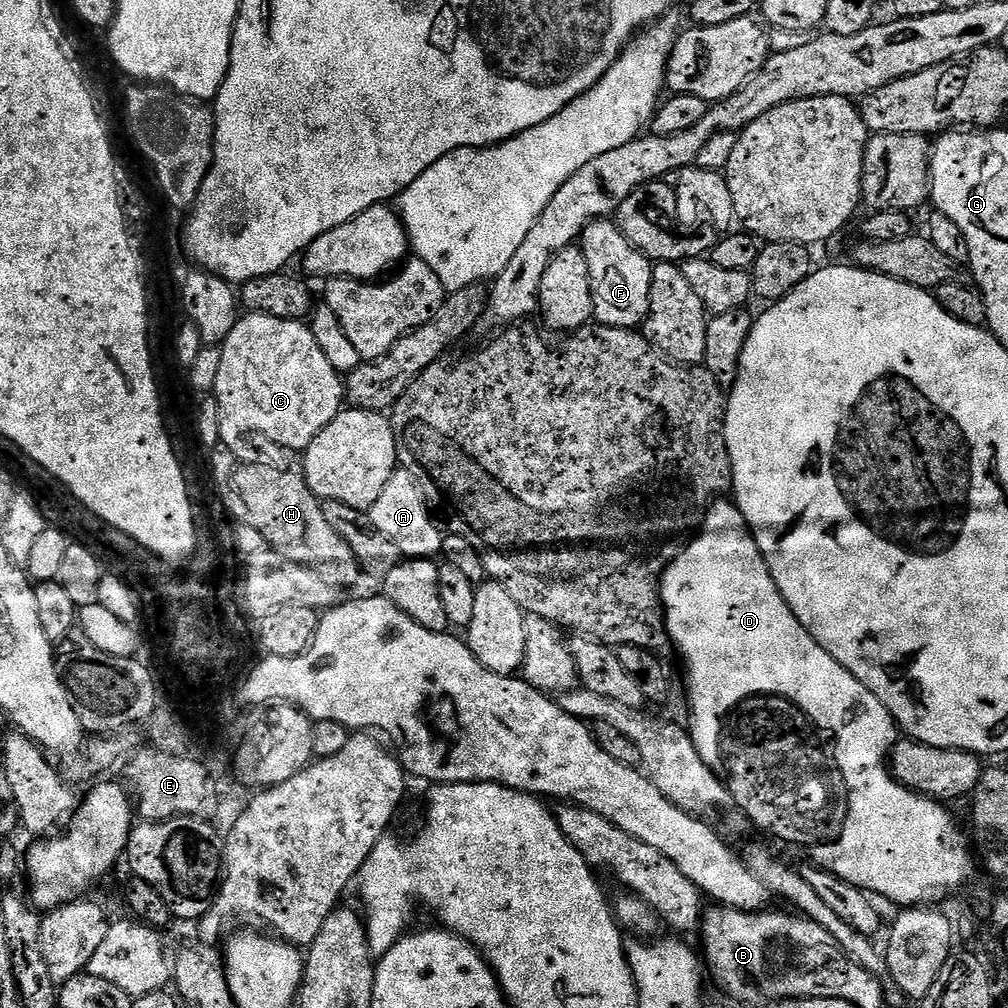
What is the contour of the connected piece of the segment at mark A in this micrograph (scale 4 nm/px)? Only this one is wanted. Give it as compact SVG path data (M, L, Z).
M403 470L393 472L390 482L382 490L382 498L374 502L370 510L374 526L398 546L398 550L408 558L436 558L444 547L444 536L441 529L436 529L432 516L428 513L428 504L424 501L424 492L420 484Z

